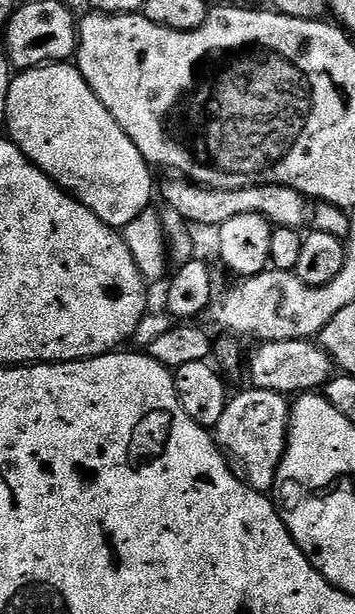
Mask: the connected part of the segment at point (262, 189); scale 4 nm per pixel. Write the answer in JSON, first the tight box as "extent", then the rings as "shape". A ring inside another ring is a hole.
{"extent":[162,176,309,231],"shape":[[[171,176],[163,186],[162,201],[174,211],[181,212],[185,221],[192,227],[211,226],[217,228],[225,224],[225,220],[233,220],[233,216],[249,216],[264,214],[272,227],[283,227],[298,231],[309,222],[309,202],[293,188],[285,188],[281,184],[268,186],[249,186],[240,190],[210,190],[207,186],[198,186],[182,176]]]}

